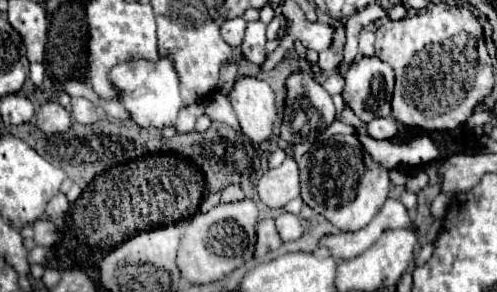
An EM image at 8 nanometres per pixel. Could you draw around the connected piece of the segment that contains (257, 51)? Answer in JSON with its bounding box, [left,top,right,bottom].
[242,21,266,65]

